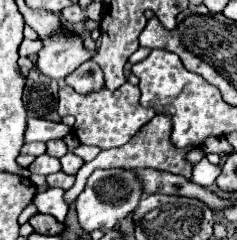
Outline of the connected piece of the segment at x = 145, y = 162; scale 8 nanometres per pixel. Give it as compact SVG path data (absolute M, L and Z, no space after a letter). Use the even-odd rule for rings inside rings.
M154 116L148 124L144 124L138 132L136 132L136 136L130 140L130 142L126 142L124 146L118 146L118 148L112 148L112 150L102 150L92 162L86 162L80 170L78 170L78 174L76 174L76 182L74 182L74 186L66 192L66 200L68 200L68 204L72 204L74 200L76 200L76 196L84 190L84 186L86 186L86 180L88 180L88 176L96 170L96 168L156 168L156 170L164 170L164 172L172 172L172 174L182 174L182 176L186 176L186 178L190 178L190 172L192 172L192 166L184 160L184 156L186 156L186 152L190 150L190 148L186 148L186 150L178 150L178 148L172 148L172 144L168 142L168 136L170 136L170 130L172 130L172 124L170 124L170 120L168 120L168 116Z

